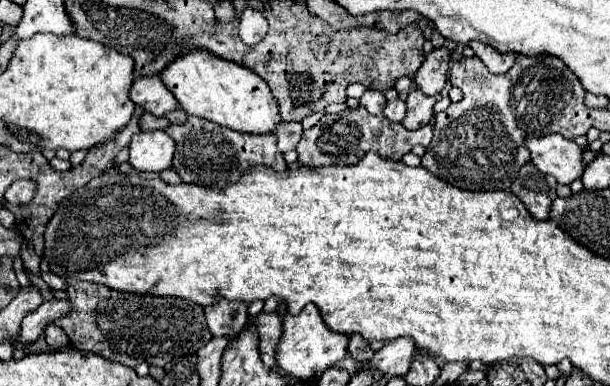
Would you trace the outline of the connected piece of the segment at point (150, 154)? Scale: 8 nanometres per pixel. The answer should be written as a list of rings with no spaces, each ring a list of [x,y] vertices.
[[[163,130],[139,132],[131,138],[129,150],[131,150],[129,164],[135,170],[163,172],[163,170],[171,168],[171,160],[173,160],[173,152],[175,152],[175,140],[169,138]]]

